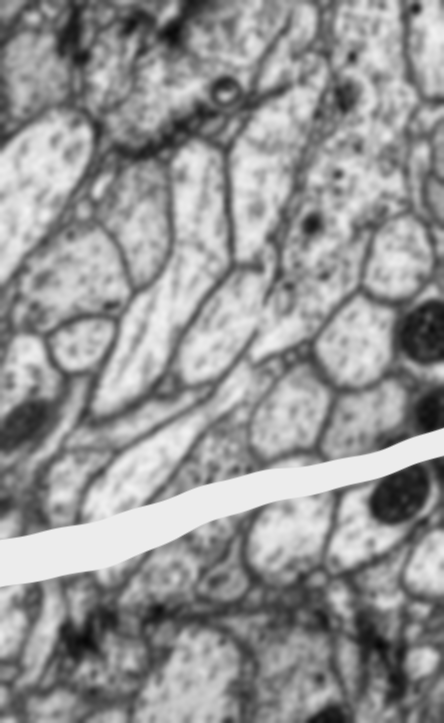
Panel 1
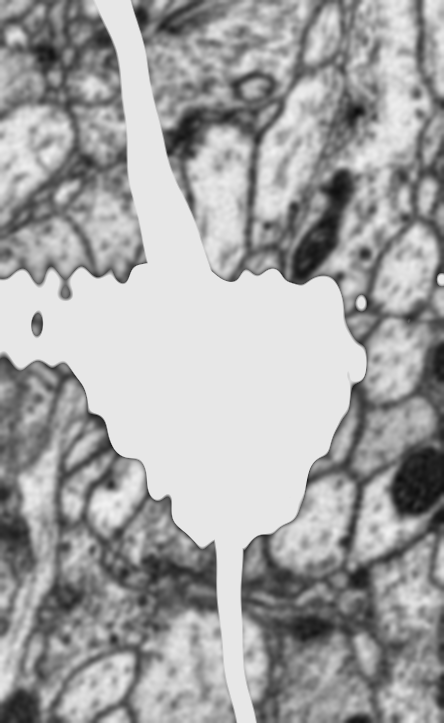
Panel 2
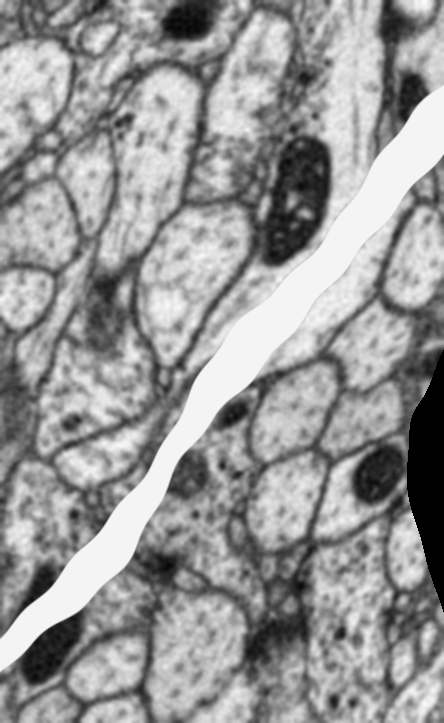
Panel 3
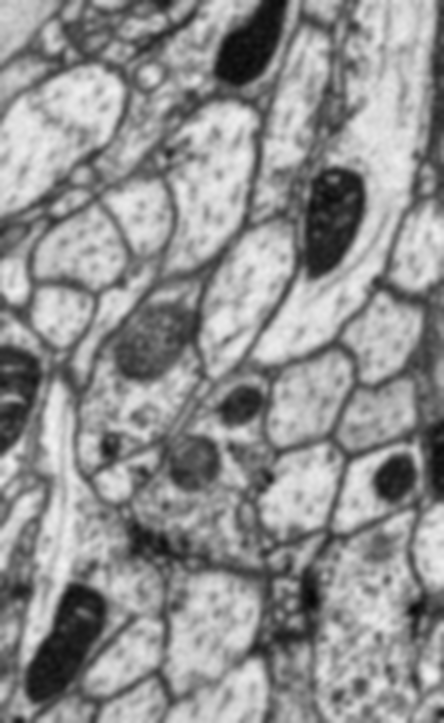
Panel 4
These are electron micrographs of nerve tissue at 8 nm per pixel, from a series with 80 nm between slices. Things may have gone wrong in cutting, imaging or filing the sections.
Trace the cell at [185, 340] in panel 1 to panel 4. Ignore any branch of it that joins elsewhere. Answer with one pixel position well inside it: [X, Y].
[249, 280]

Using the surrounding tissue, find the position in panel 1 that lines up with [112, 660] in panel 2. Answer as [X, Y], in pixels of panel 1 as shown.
[110, 707]

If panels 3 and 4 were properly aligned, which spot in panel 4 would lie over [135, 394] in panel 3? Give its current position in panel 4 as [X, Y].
[167, 404]

